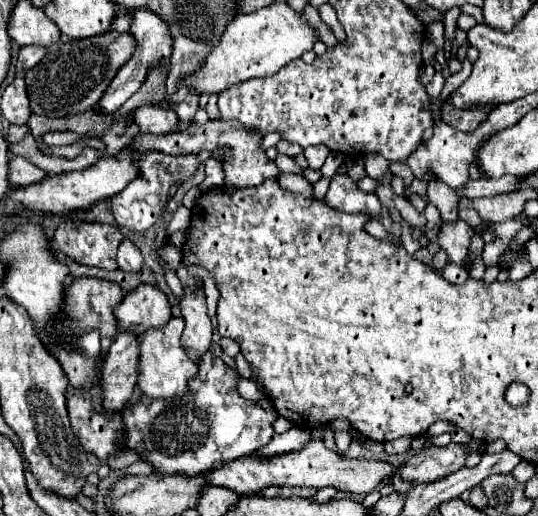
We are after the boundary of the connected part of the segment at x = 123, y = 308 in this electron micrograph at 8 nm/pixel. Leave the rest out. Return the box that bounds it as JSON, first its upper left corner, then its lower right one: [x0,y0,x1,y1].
[116,285,170,335]

